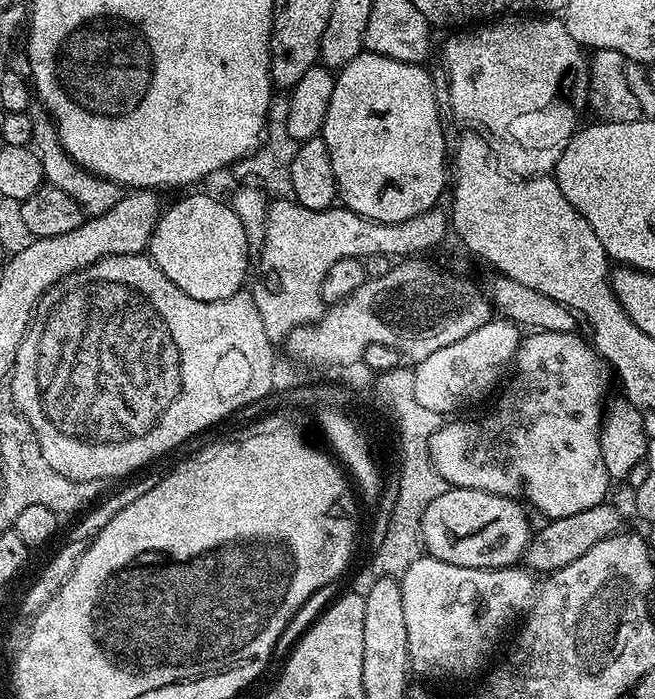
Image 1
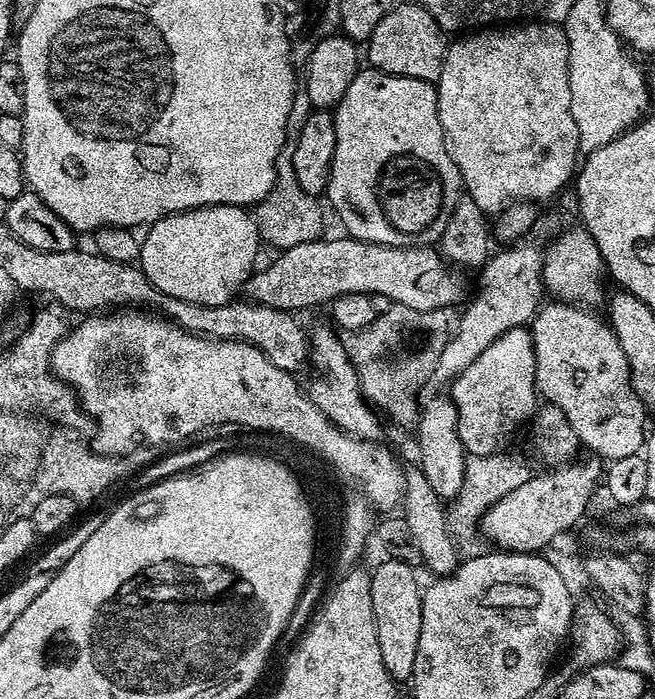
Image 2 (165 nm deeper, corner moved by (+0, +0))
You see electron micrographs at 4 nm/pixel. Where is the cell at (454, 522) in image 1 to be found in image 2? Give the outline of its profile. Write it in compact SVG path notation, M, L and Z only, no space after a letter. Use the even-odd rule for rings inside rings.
M588 458L592 460L577 459L575 462L561 464L553 470L544 470L541 474L533 475L532 480L523 483L516 490L511 490L505 494L500 501L494 502L480 519L479 531L482 536L489 540L489 545L495 546L500 550L509 552L530 552L533 554L539 553L541 550L547 549L549 546L557 543L563 532L568 532L580 519L584 516L584 511L588 508L588 503L592 500L592 495L595 494L596 488L602 484L602 464L599 459Z

